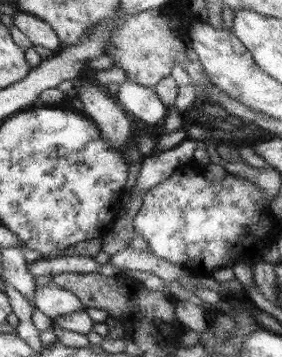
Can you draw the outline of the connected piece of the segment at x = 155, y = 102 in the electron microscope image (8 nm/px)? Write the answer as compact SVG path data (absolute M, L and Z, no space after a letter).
M126 80L119 86L116 100L135 120L156 124L168 115L169 108L155 93L154 88L143 87L134 81Z

